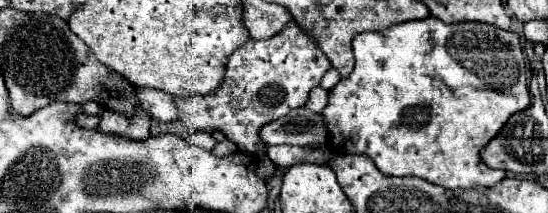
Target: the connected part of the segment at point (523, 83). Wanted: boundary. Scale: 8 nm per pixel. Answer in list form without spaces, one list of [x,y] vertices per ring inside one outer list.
[[[427,17],[419,21],[405,21],[399,25],[389,27],[387,31],[377,31],[377,33],[361,33],[357,39],[353,39],[353,51],[355,51],[355,69],[353,73],[339,81],[331,91],[329,91],[329,103],[323,109],[323,119],[325,127],[329,127],[329,143],[333,149],[339,149],[341,153],[351,153],[351,155],[367,155],[381,173],[393,175],[393,177],[405,177],[405,175],[415,175],[421,179],[427,179],[429,183],[447,187],[447,189],[467,189],[467,187],[493,187],[505,177],[505,171],[501,169],[491,169],[483,163],[481,159],[481,147],[493,139],[501,131],[501,127],[507,123],[507,119],[529,107],[529,89],[527,89],[527,77],[525,77],[525,59],[523,51],[519,45],[519,37],[513,31],[503,31],[493,25],[483,25],[483,23],[443,23],[437,17]]]

